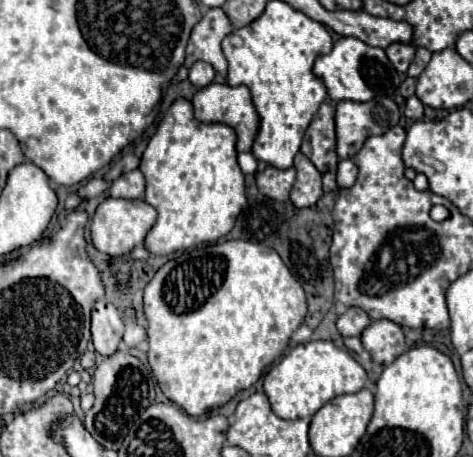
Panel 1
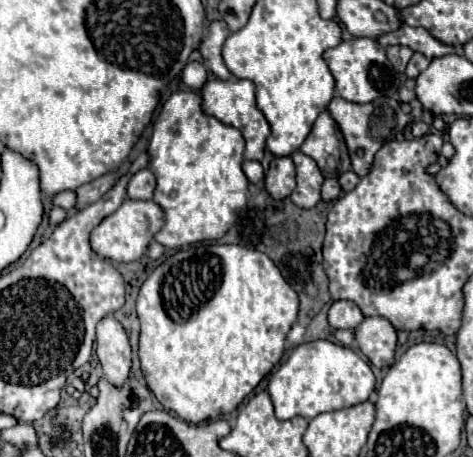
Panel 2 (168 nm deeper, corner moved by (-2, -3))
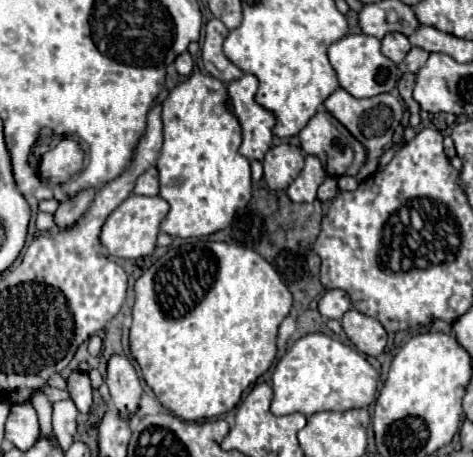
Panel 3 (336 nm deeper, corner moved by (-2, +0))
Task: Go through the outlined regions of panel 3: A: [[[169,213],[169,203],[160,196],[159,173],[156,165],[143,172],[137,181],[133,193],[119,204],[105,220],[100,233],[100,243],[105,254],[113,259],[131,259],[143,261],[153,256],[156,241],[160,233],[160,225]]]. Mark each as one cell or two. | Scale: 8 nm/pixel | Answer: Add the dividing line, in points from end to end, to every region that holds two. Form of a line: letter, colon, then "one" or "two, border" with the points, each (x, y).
A: two, border (131, 193), (145, 195), (159, 195)

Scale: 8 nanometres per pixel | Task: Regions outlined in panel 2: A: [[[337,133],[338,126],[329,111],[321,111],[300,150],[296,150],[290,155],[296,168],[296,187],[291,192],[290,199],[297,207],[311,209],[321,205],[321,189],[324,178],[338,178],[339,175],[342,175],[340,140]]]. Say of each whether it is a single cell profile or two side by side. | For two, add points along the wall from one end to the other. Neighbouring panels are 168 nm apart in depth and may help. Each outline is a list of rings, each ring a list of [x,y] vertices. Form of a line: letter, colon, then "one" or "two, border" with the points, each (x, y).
A: two, border (299, 150), (314, 160), (324, 177)

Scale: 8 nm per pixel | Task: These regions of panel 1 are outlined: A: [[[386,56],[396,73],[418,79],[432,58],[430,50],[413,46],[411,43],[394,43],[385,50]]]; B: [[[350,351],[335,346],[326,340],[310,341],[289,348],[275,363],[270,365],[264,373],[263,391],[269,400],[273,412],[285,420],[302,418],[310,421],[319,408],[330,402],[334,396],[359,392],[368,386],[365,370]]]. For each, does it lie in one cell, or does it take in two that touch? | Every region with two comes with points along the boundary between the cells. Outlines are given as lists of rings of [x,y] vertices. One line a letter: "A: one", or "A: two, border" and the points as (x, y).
A: two, border (416, 47), (415, 54), (405, 70), (405, 74)
B: one

